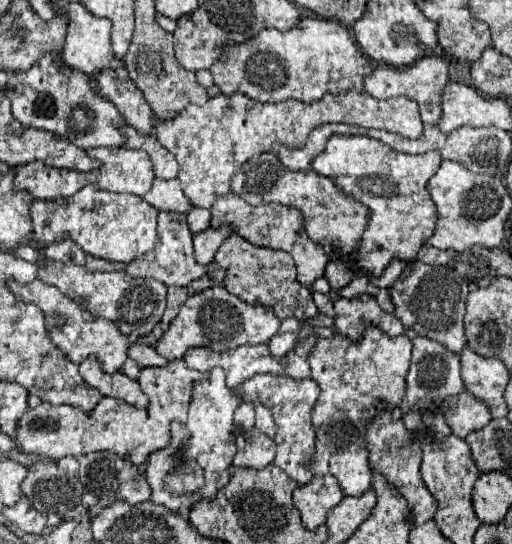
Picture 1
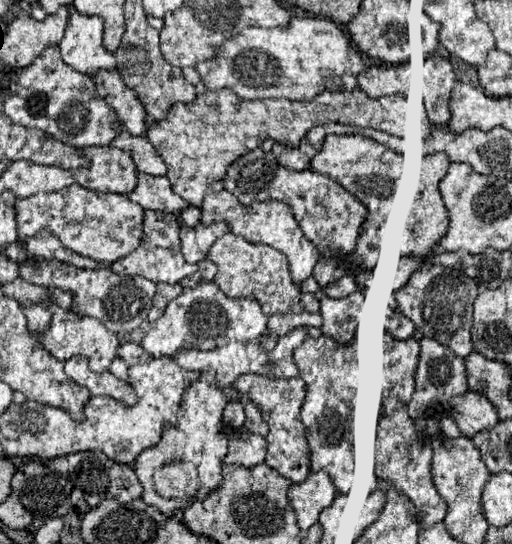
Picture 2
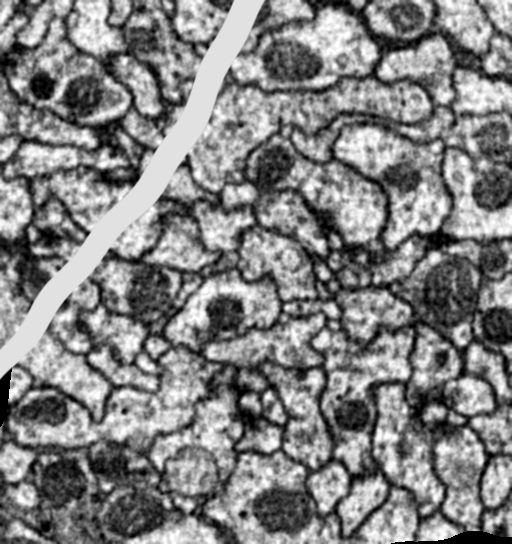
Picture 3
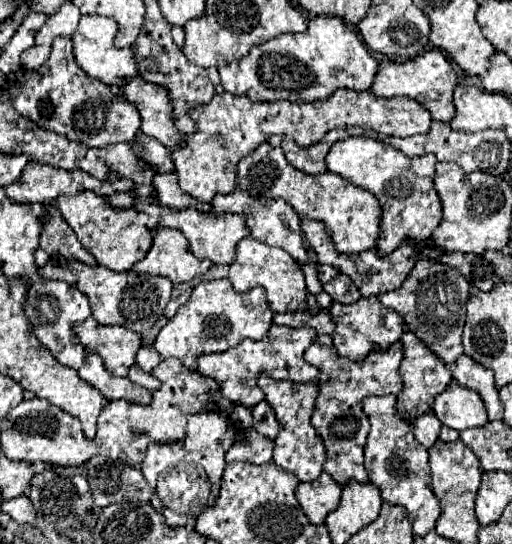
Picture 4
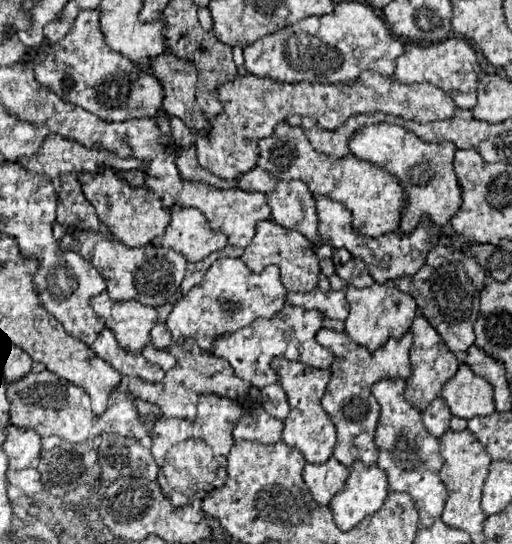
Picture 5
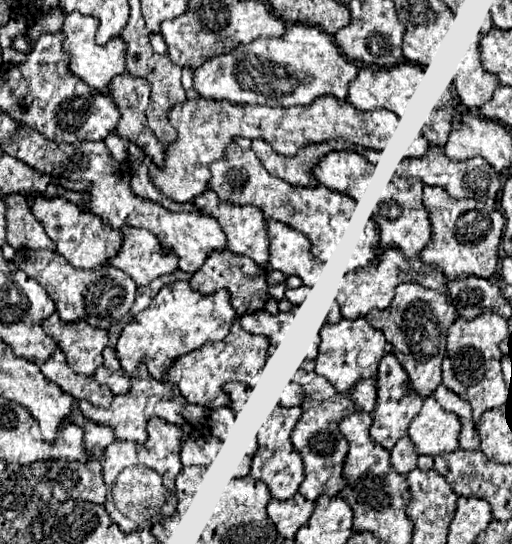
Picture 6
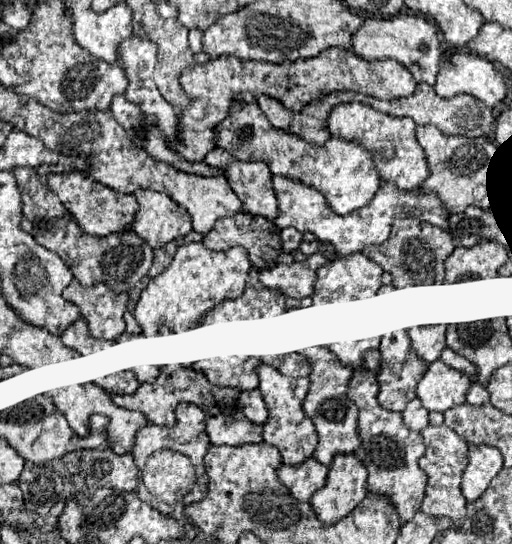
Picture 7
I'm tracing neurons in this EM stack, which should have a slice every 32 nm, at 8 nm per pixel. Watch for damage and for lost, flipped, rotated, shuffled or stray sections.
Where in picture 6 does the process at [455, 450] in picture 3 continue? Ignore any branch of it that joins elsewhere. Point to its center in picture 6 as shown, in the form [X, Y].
[434, 501]

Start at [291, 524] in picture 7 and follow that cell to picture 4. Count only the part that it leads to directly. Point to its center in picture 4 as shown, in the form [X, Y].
[258, 520]

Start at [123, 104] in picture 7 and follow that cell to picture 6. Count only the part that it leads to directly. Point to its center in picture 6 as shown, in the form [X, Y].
[118, 146]

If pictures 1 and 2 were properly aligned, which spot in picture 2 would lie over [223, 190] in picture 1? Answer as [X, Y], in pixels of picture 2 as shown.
[215, 189]

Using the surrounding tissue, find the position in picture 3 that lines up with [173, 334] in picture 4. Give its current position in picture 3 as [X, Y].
[182, 322]

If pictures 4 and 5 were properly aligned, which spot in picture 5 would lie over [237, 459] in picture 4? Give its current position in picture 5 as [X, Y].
[246, 439]

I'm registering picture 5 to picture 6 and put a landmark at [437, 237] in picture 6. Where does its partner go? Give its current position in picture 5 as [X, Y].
[470, 201]

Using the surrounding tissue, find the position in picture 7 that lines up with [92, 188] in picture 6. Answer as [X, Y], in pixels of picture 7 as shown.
[103, 156]

